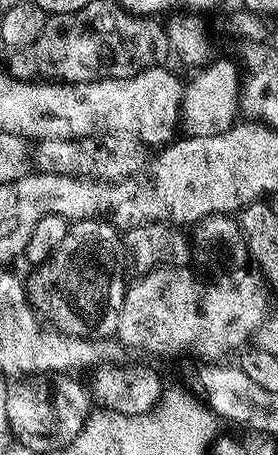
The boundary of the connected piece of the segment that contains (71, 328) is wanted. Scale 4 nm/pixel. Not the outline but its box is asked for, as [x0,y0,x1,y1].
[25,217,129,341]

